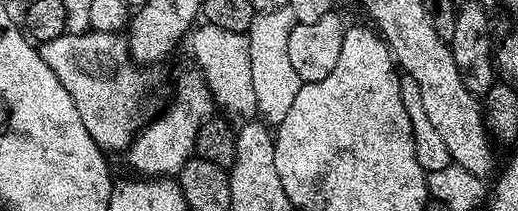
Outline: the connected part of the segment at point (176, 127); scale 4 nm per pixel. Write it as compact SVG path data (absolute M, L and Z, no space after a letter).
M190 70L176 81L175 100L168 105L167 112L157 116L151 124L148 122L127 148L125 158L128 165L135 170L132 172L143 177L175 177L187 164L187 160L195 155L197 129L212 114L213 100L202 74L198 70Z

